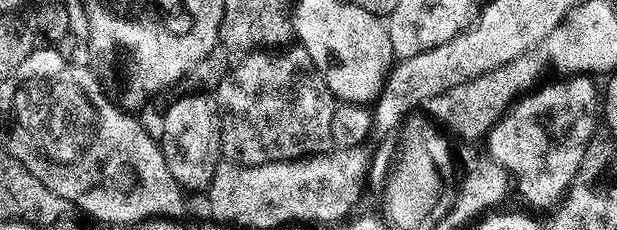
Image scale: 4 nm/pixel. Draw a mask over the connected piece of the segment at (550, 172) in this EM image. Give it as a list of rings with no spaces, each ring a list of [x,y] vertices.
[[[568,75],[563,79],[552,79],[547,83],[523,94],[497,121],[493,129],[486,134],[491,160],[507,169],[514,178],[514,189],[521,193],[532,205],[553,206],[569,192],[573,181],[577,180],[576,172],[582,159],[584,146],[598,129],[598,121],[592,118],[592,112],[598,109],[598,85],[588,75]]]

